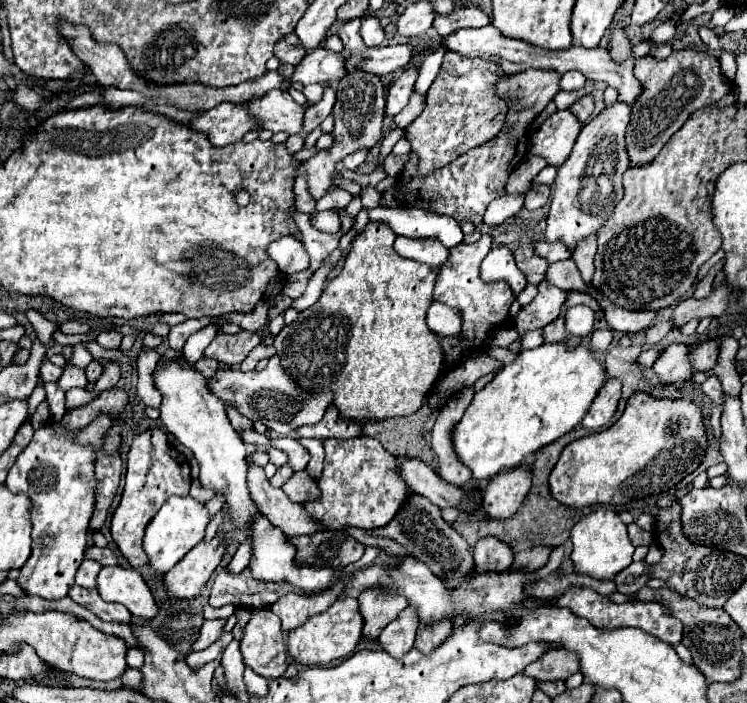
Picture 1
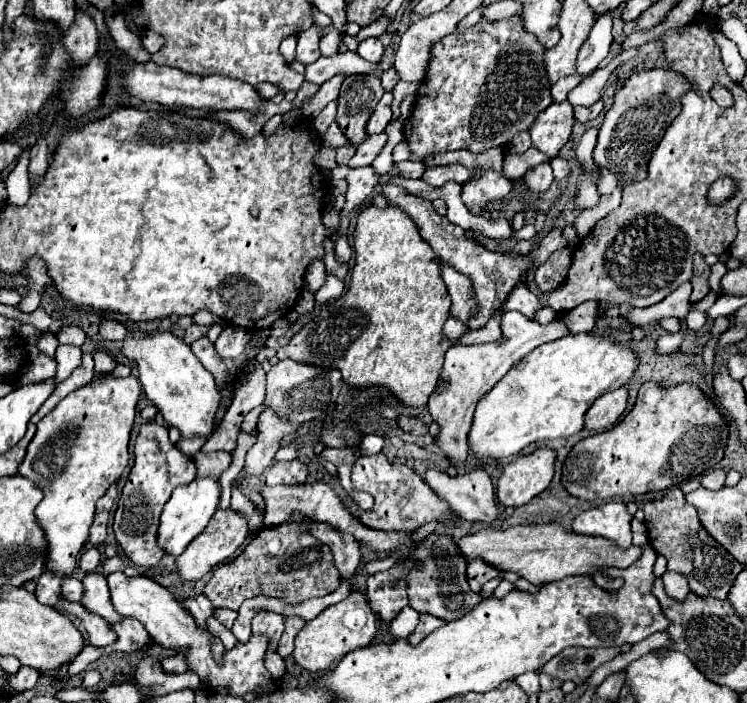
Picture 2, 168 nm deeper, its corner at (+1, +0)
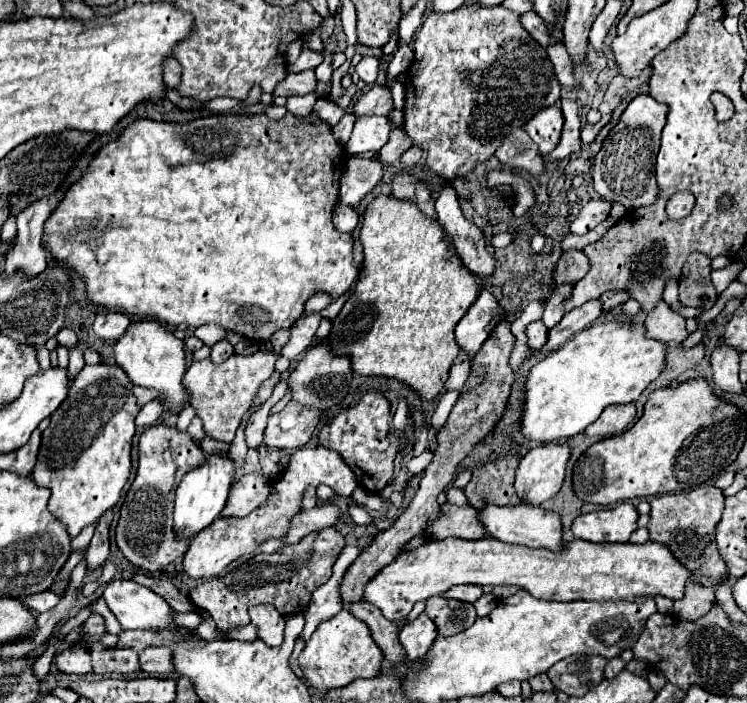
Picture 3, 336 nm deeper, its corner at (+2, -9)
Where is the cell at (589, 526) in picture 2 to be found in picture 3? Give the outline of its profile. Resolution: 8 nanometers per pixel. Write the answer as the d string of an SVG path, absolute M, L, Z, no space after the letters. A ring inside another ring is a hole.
M623 502L612 509L586 513L574 519L572 533L576 539L600 539L606 543L626 543L638 529L638 511L632 503Z

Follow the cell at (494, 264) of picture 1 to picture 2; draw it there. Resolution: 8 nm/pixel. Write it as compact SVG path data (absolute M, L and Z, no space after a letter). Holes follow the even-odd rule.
M517 282L515 288L509 292L509 296L505 298L503 310L519 310L521 314L533 318L535 310L541 308L541 302L537 300L537 296L529 290L527 282Z

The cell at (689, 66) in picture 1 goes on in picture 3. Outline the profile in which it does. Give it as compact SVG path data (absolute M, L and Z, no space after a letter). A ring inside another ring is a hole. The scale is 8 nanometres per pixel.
M638 95L620 117L620 123L606 137L592 167L594 189L606 201L616 201L626 209L652 205L658 199L656 155L660 149L660 133L666 121L666 105L660 105L650 95Z

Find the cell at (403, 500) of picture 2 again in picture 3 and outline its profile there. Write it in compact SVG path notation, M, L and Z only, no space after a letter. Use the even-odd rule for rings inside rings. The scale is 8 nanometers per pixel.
M442 505L442 517L438 517L432 525L428 525L426 535L432 539L446 539L446 537L458 537L458 539L482 539L486 535L484 525L480 523L480 517L474 507L456 507L456 505Z

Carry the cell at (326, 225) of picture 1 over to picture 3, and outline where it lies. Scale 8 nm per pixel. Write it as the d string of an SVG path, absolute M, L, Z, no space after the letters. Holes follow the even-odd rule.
M350 157L342 173L340 203L356 207L382 179L382 163L378 159Z

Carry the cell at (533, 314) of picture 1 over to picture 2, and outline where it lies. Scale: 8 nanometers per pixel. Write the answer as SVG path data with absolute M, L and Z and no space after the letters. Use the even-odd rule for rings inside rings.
M561 248L549 256L549 260L535 270L535 284L541 292L549 294L559 288L571 266L571 250Z

